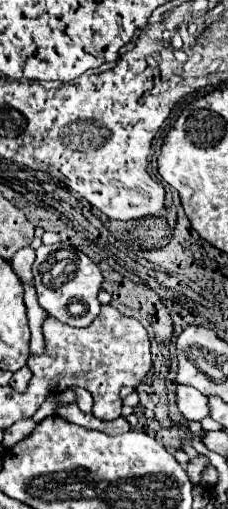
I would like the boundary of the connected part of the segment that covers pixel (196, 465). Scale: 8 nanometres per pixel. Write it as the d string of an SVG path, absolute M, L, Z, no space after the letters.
M199 455L199 457L195 457L195 459L189 461L189 465L187 465L187 475L189 475L189 479L191 479L193 485L197 485L197 483L201 481L201 471L205 469L207 463L209 463L209 461L207 461L207 457L203 457L203 455Z

